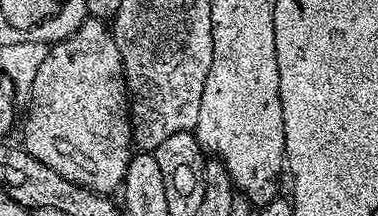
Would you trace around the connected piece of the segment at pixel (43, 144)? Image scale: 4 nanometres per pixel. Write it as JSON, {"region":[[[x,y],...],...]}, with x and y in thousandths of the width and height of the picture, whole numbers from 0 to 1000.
{"region":[[[249,74],[233,79],[212,97],[204,148],[143,199],[127,227],[119,282],[108,292],[108,319],[87,370],[77,468],[82,477],[71,491],[71,551],[61,565],[56,644],[56,671],[77,704],[77,722],[108,741],[108,759],[130,759],[140,796],[161,796],[172,833],[193,833],[193,852],[214,852],[259,898],[291,903],[323,866],[325,819],[352,708],[347,519],[336,366],[325,356],[320,241],[286,106],[280,120]]]}

